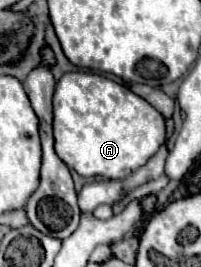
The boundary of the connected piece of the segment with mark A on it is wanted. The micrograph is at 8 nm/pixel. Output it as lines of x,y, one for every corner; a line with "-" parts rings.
67,72
55,86
53,136
57,156
83,178
121,180
159,150
165,140
165,118
115,80
91,72

